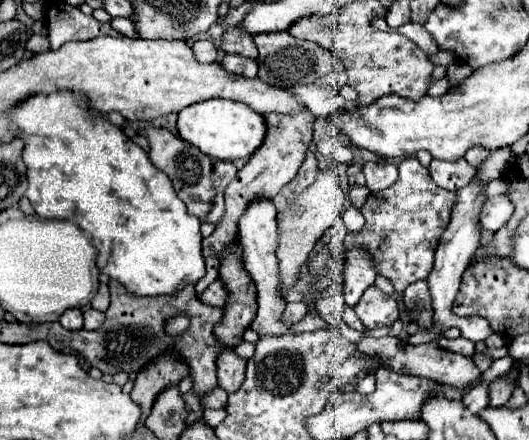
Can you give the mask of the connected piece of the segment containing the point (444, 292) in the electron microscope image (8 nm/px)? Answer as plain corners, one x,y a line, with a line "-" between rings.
471,180
469,186
461,188
457,192
457,204
455,204
455,210
453,210
453,216
451,216
451,224
447,226
443,238
441,238
441,244
435,252
435,266
427,278
427,284
429,284
429,292
431,292
431,298
433,298
433,324
431,328
427,330
419,330
415,332
413,336
409,336
409,344
429,344
429,342
437,342
439,338
443,338
443,332
451,326
457,326
465,338
477,342
477,340
485,340
489,334
491,334
491,328
489,328
489,322
485,318
459,318
453,314
451,306
453,306
453,300
455,300
455,294
457,294
457,288
459,288
459,282
461,282
461,274
465,272
465,268
469,266
469,260
473,256
473,252
479,248
479,210
481,210
481,204
485,202
485,196
481,194
481,184
477,180

